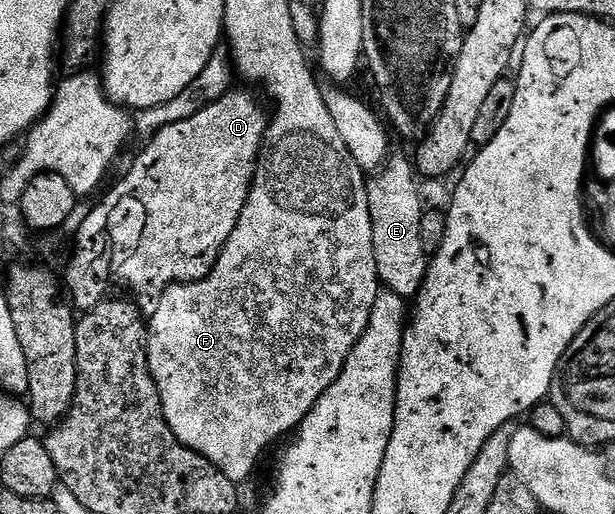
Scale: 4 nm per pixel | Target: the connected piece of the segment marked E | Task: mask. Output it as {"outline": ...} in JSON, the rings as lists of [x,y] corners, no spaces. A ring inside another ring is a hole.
{"outline":[[[393,153],[386,165],[379,171],[380,178],[371,179],[368,182],[368,199],[370,200],[370,220],[374,228],[374,260],[378,268],[378,276],[381,283],[387,289],[392,290],[398,296],[406,300],[415,299],[420,293],[420,287],[424,284],[424,278],[428,274],[430,256],[422,248],[422,216],[426,209],[426,203],[420,199],[420,190],[412,179],[414,166],[404,154]]]}

